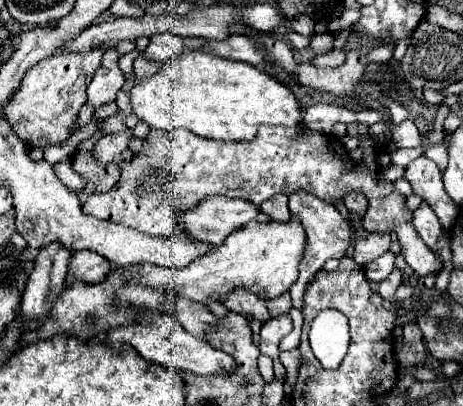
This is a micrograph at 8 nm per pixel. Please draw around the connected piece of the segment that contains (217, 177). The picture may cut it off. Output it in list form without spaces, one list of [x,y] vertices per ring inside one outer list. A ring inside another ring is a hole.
[[[261,126],[261,128],[259,128],[259,134],[257,134],[253,140],[247,140],[247,142],[217,142],[217,140],[213,140],[213,138],[199,138],[197,134],[191,134],[189,130],[173,130],[173,132],[159,132],[159,130],[153,130],[153,134],[147,136],[147,146],[145,146],[145,150],[143,150],[141,154],[135,154],[133,160],[121,162],[119,166],[121,166],[121,178],[119,178],[119,182],[117,182],[109,192],[105,192],[105,194],[91,194],[91,196],[87,196],[87,200],[81,204],[81,210],[83,210],[85,214],[95,214],[95,218],[99,218],[99,220],[121,222],[121,224],[127,224],[127,226],[131,226],[131,228],[137,228],[139,232],[147,232],[147,234],[151,234],[151,236],[183,236],[183,238],[187,238],[187,234],[183,234],[183,230],[181,230],[181,226],[179,226],[179,222],[177,222],[177,214],[181,214],[181,212],[187,210],[189,206],[195,206],[195,204],[199,202],[199,198],[207,196],[207,194],[223,194],[223,196],[229,196],[229,198],[243,198],[243,200],[247,200],[247,202],[259,206],[263,200],[267,200],[267,198],[271,198],[271,196],[275,196],[275,194],[291,194],[291,192],[295,192],[295,190],[299,190],[299,188],[303,188],[303,190],[307,190],[307,192],[311,192],[311,194],[315,194],[315,196],[319,196],[319,198],[323,198],[323,200],[327,200],[327,202],[333,202],[335,198],[343,198],[343,194],[345,194],[347,190],[359,190],[359,192],[363,192],[363,194],[367,196],[367,200],[369,200],[369,208],[367,208],[367,230],[369,230],[369,232],[397,232],[399,242],[401,242],[401,254],[405,256],[407,264],[409,264],[419,276],[437,274],[437,272],[443,270],[443,262],[425,246],[425,242],[419,238],[419,234],[417,234],[415,228],[411,226],[411,212],[407,212],[407,210],[403,208],[403,206],[405,206],[405,196],[401,196],[399,192],[395,192],[391,182],[381,182],[379,176],[377,176],[377,174],[371,174],[361,162],[355,164],[355,162],[349,158],[345,146],[339,142],[339,138],[337,138],[337,136],[331,136],[331,134],[327,136],[327,134],[321,134],[321,132],[313,132],[313,130],[305,128],[305,126],[293,126],[293,128],[285,128],[285,126]]]

